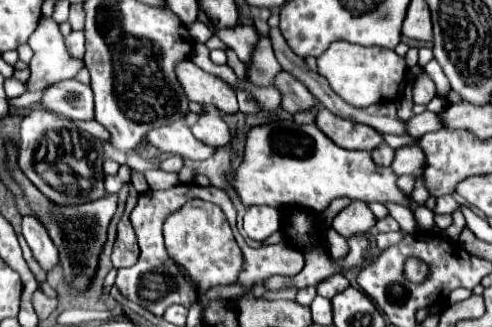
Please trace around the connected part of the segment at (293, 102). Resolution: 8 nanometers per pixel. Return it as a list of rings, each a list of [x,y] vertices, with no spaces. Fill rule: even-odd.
[[[280,70],[274,78],[274,86],[282,94],[282,108],[286,112],[296,114],[298,110],[314,106],[314,96],[310,94],[310,90],[306,90],[306,86],[298,82],[298,78],[292,78],[292,74],[286,74],[284,70]]]

